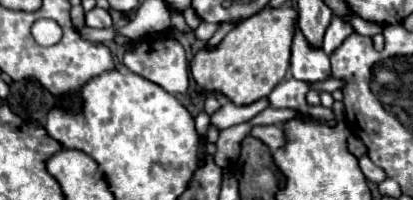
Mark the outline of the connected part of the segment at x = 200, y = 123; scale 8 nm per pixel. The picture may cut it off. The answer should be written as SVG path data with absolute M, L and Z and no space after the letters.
M201 112L197 118L195 118L195 128L197 128L197 134L199 134L199 138L205 142L207 140L207 128L209 128L209 124L211 124L211 118L205 114L205 112Z

